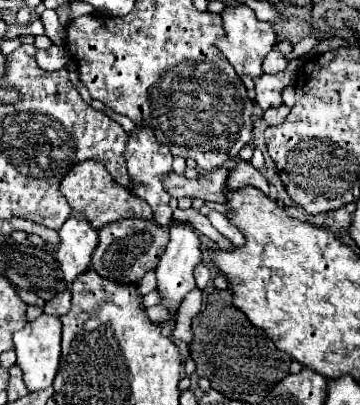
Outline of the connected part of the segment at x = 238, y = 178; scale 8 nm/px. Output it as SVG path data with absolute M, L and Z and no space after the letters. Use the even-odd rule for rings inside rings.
M241 161L231 169L231 177L227 177L227 189L241 189L241 187L247 187L247 185L257 187L263 193L269 193L265 177L251 163Z

